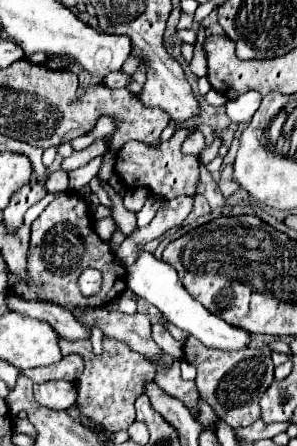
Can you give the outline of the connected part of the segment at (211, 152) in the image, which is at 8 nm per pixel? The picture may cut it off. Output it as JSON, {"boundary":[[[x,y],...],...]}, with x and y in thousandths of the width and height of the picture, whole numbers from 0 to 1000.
{"boundary":[[[724,303],[724,312],[717,312],[717,321],[710,325],[697,325],[684,339],[677,339],[677,348],[670,348],[673,359],[687,368],[704,368],[714,359],[731,352],[731,334],[744,330],[744,307],[737,303]]]}

